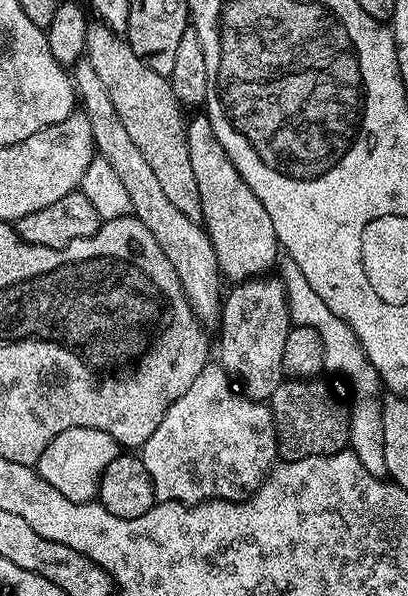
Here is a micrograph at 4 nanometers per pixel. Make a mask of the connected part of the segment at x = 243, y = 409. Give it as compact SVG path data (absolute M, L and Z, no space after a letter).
M210 361L205 364L204 369L191 381L191 385L180 397L165 410L165 415L159 421L155 433L147 437L147 441L139 448L139 458L147 469L147 473L153 482L153 494L161 501L208 501L211 499L231 499L240 501L250 494L259 486L269 474L271 468L279 459L279 444L277 441L277 427L273 423L273 412L269 410L264 402L256 399L250 399L248 394L236 391L238 388L231 382L231 376L220 362Z

